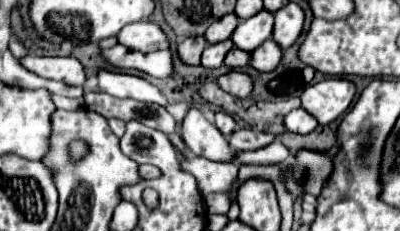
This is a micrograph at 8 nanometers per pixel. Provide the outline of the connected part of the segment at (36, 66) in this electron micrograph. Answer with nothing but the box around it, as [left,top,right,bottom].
[21,55,85,85]

